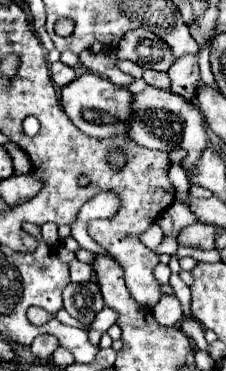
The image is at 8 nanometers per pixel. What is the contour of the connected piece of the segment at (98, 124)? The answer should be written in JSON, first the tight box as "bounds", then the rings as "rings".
{"bounds":[60,74,132,138],"rings":[[[82,74],[72,84],[66,84],[60,90],[60,102],[68,118],[88,136],[92,138],[110,138],[124,134],[128,136],[128,120],[130,120],[130,108],[132,108],[132,94],[112,84],[110,80],[104,80],[96,74]]]}

